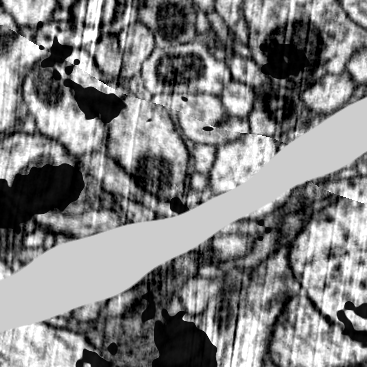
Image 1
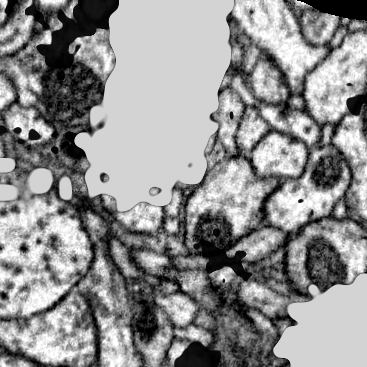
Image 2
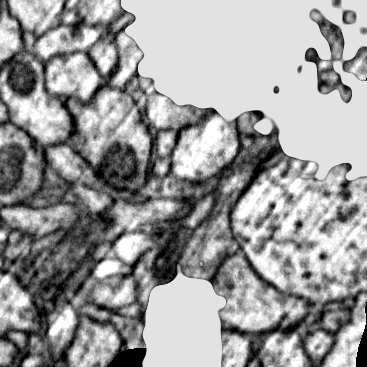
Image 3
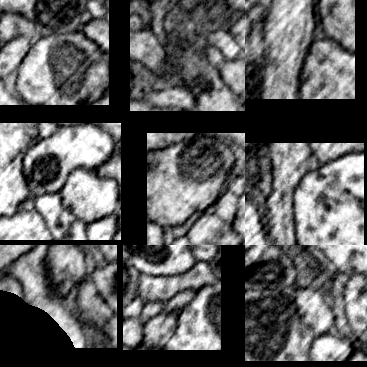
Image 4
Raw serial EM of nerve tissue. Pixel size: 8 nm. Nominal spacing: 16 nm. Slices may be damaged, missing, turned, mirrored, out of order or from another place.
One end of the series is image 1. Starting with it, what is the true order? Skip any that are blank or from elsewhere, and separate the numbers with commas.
1, 2, 3, 4

